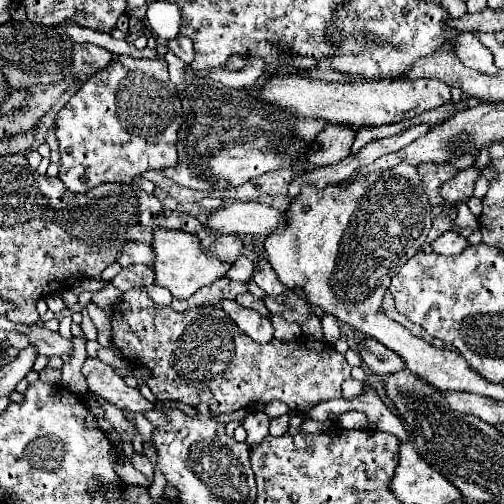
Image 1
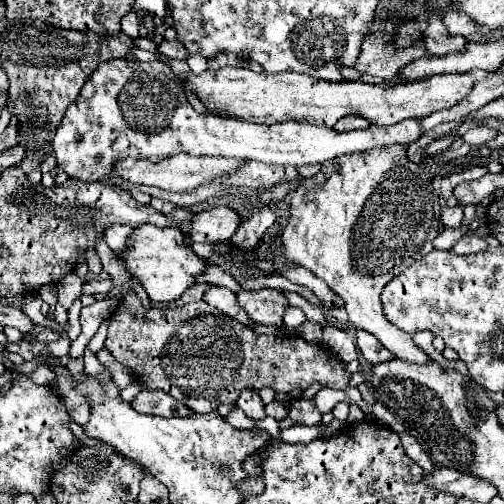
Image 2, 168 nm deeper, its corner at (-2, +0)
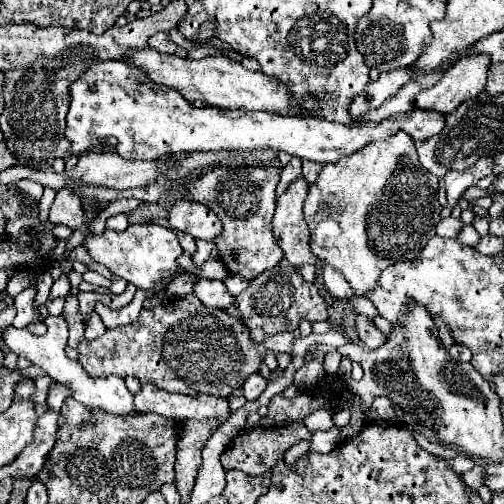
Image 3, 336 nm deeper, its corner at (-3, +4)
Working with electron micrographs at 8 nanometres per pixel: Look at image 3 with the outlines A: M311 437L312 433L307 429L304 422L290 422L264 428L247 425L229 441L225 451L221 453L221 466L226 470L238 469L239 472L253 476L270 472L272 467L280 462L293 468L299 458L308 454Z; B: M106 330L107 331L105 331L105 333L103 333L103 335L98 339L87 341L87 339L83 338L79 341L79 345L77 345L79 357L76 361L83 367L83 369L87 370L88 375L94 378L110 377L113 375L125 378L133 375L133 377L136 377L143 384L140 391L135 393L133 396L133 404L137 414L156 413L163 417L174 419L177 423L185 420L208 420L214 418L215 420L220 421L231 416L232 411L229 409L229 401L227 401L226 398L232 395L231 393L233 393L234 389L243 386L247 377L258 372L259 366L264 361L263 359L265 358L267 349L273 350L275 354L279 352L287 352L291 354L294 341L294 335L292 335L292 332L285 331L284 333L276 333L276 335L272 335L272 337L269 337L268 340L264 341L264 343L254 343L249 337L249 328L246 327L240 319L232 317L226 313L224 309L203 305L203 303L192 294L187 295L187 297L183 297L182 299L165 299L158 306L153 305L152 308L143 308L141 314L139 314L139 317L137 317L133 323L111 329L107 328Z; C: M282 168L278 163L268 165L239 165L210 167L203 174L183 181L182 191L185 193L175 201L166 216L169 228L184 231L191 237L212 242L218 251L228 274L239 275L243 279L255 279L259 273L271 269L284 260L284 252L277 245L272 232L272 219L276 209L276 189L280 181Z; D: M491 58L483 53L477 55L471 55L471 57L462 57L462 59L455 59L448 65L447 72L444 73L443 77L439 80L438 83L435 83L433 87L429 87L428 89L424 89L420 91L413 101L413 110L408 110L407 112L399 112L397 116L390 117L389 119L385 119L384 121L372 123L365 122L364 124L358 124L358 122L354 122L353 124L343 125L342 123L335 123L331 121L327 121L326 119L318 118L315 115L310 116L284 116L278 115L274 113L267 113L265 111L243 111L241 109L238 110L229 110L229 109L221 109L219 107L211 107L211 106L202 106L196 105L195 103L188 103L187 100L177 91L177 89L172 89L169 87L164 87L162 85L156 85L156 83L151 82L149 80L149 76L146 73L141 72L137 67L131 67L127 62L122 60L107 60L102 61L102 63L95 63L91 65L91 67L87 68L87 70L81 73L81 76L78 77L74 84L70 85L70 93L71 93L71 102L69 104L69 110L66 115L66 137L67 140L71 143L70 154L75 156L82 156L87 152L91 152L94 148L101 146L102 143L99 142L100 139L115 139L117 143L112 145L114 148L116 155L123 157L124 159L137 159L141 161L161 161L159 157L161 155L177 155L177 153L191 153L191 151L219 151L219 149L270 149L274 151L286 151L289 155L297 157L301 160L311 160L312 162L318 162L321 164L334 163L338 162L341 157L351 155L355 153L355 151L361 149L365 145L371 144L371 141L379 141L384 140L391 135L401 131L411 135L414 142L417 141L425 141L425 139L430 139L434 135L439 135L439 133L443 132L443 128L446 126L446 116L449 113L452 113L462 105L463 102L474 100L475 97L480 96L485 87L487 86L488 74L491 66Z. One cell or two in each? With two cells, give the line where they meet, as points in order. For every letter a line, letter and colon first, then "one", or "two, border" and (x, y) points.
A: two, border (309, 441), (305, 439), (297, 441), (285, 453), (284, 461)
B: two, border (143, 384), (150, 382), (169, 392), (191, 395), (211, 394), (225, 398)
C: two, border (181, 196), (189, 200), (202, 202), (220, 221), (222, 229), (211, 241)
D: two, border (414, 108), (438, 110), (446, 115)

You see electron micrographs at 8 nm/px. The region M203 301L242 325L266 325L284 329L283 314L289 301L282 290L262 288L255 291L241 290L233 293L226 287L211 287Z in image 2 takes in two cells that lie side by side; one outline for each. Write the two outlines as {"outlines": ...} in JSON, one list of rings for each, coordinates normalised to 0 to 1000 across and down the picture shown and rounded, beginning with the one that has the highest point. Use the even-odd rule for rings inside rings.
{"outlines":[[[[419,569],[407,579],[403,597],[409,597],[421,609],[435,613],[437,619],[460,629],[466,637],[480,641],[480,645],[504,645],[496,635],[496,627],[484,613],[474,609],[468,583],[448,573],[448,569]]],[[[520,571],[506,577],[478,575],[468,581],[474,609],[484,613],[500,639],[563,653],[562,623],[573,597],[560,575]]]]}

